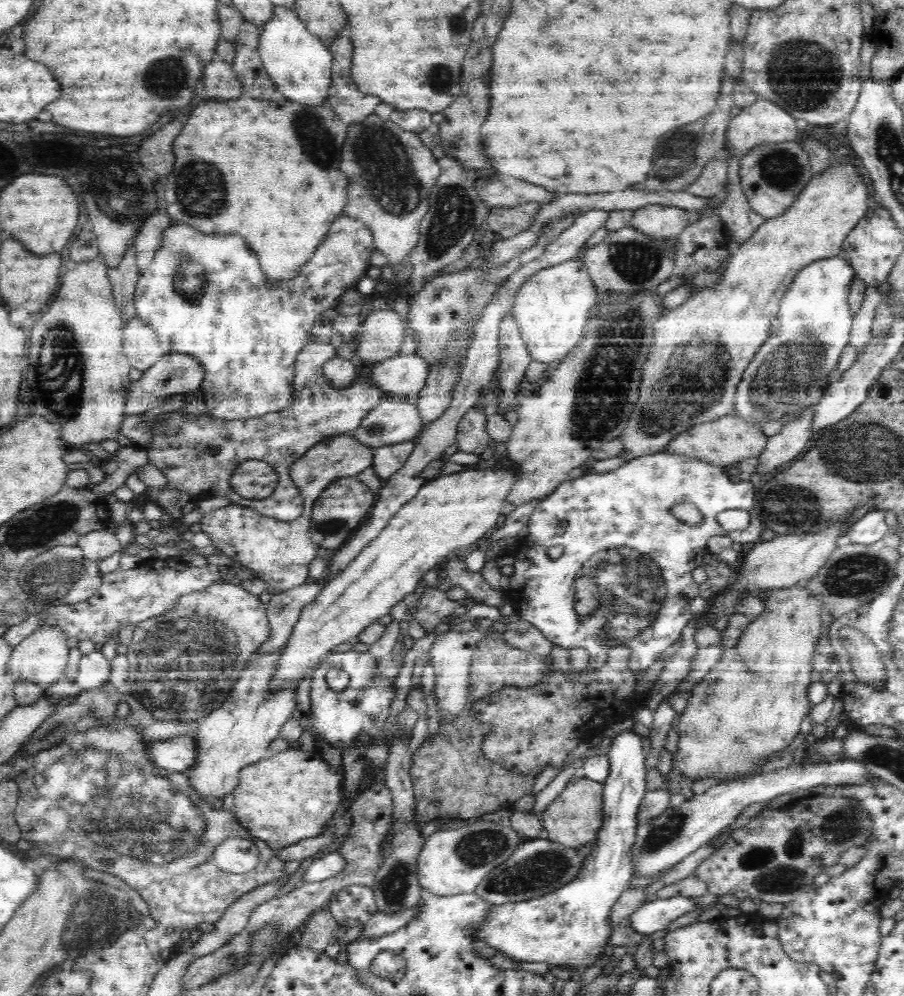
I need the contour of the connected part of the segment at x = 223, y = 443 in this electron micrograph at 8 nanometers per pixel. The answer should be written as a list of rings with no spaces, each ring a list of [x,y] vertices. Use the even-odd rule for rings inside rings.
[[[310,340],[298,351],[295,355],[295,377],[291,381],[291,403],[282,410],[234,421],[215,418],[212,414],[186,416],[170,412],[170,418],[160,422],[153,430],[153,438],[147,448],[149,463],[162,471],[166,488],[186,493],[195,500],[224,496],[231,503],[279,521],[291,521],[302,516],[303,496],[290,478],[290,466],[319,441],[356,430],[368,412],[374,410],[386,396],[378,394],[370,382],[358,382],[343,389],[334,387],[323,373],[323,363],[336,353],[336,348],[329,341],[320,340]],[[210,446],[216,446],[214,454],[210,454]],[[248,459],[264,460],[278,473],[277,487],[266,498],[241,497],[231,486],[233,470]]]

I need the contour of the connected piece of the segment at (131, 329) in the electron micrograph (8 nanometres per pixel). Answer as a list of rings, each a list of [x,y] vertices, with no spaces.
[[[140,319],[127,320],[123,330],[123,350],[132,368],[148,370],[166,354],[157,334]]]

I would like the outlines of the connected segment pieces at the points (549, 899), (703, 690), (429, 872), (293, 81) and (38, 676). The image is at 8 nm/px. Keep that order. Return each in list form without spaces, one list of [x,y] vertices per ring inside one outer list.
[[[635,727],[611,739],[606,755],[610,772],[603,784],[605,820],[597,834],[596,847],[584,858],[576,879],[540,898],[493,905],[471,928],[475,941],[484,942],[516,960],[568,964],[572,968],[588,968],[596,962],[596,956],[608,950],[614,903],[629,888],[633,876],[630,851],[636,840],[637,814],[646,791],[647,757],[642,746],[643,731]]]
[[[804,581],[791,587],[770,589],[760,596],[764,610],[755,616],[739,636],[734,648],[726,649],[722,660],[692,689],[688,706],[680,716],[676,728],[679,734],[678,749],[673,755],[674,771],[692,779],[704,777],[725,778],[729,774],[746,774],[762,767],[776,752],[792,744],[800,732],[802,719],[810,713],[808,684],[812,683],[812,658],[816,654],[822,634],[822,599],[806,589]]]
[[[473,820],[464,827],[436,831],[425,838],[416,859],[419,884],[437,896],[475,893],[480,881],[510,858],[523,839],[512,826],[506,827],[492,821]]]
[[[275,6],[273,14],[260,29],[257,51],[278,92],[302,105],[318,106],[318,102],[322,102],[326,106],[333,61],[329,45],[306,26],[295,9],[285,6]]]
[[[57,626],[39,627],[33,634],[30,634],[24,642],[20,642],[11,653],[9,672],[18,680],[28,680],[46,689],[65,676],[66,666],[69,665],[70,649],[67,644],[65,633]]]

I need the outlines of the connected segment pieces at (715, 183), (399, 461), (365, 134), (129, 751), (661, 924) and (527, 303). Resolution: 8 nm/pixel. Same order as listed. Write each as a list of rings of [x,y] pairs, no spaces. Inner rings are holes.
[[[723,157],[714,159],[706,164],[702,174],[690,183],[687,192],[696,197],[708,200],[714,197],[727,186],[728,162]]]
[[[413,441],[399,442],[392,445],[382,445],[374,451],[373,468],[380,479],[390,478],[398,472],[402,465],[408,460],[410,453],[414,450]]]
[[[368,117],[368,120],[362,120],[347,125],[347,138],[346,144],[342,146],[342,166],[340,166],[340,170],[342,170],[342,174],[348,176],[348,200],[352,200],[352,202],[350,202],[344,210],[346,210],[345,215],[356,216],[358,219],[362,219],[362,222],[364,222],[367,227],[370,227],[370,230],[373,231],[374,248],[386,256],[388,265],[398,265],[403,262],[406,256],[409,255],[409,252],[416,246],[419,237],[419,226],[425,214],[429,212],[430,194],[434,189],[438,177],[440,177],[441,167],[437,162],[438,155],[424,146],[417,133],[403,130],[398,126],[398,123],[390,120],[384,122],[384,126],[380,126],[380,128],[374,128],[374,126],[376,126],[376,124],[374,124],[374,118],[370,117]]]
[[[142,725],[127,726],[119,731],[112,730],[108,726],[95,726],[87,731],[69,732],[62,739],[62,742],[56,748],[52,748],[52,750],[42,750],[36,756],[28,758],[14,757],[12,759],[12,772],[14,773],[12,778],[18,785],[15,819],[20,827],[24,846],[37,846],[44,854],[50,854],[60,858],[70,858],[72,855],[75,859],[80,859],[81,862],[86,863],[86,866],[90,866],[94,870],[101,870],[102,872],[108,872],[108,874],[118,876],[118,878],[121,878],[129,884],[133,890],[138,891],[138,894],[142,896],[149,906],[149,916],[156,921],[156,926],[153,929],[144,930],[143,935],[149,949],[154,952],[154,950],[174,948],[182,940],[182,930],[189,930],[189,932],[195,935],[198,933],[199,925],[202,922],[214,924],[236,899],[244,896],[244,894],[248,894],[248,892],[252,892],[252,890],[256,890],[258,886],[264,883],[276,883],[279,886],[279,891],[286,892],[294,884],[297,877],[287,876],[285,874],[285,862],[281,858],[278,858],[275,851],[264,841],[253,838],[247,828],[240,826],[232,810],[218,810],[218,806],[214,806],[213,801],[210,801],[209,798],[202,798],[202,795],[198,794],[193,783],[190,782],[190,777],[187,777],[186,774],[179,773],[177,770],[164,770],[161,766],[154,763],[152,758],[154,742],[150,742],[148,738],[145,738],[144,732],[145,728]],[[233,838],[245,838],[254,841],[260,854],[258,864],[254,870],[242,874],[232,874],[220,870],[214,862],[213,854],[216,847],[222,844],[224,840]]]
[[[672,896],[664,900],[652,900],[652,902],[640,905],[629,917],[631,927],[640,934],[652,934],[658,930],[665,930],[670,922],[680,918],[695,908],[702,907],[693,901],[694,898],[684,896]]]
[[[580,257],[538,270],[522,283],[510,312],[533,360],[553,365],[580,342],[590,310],[596,306],[597,288],[594,286]]]

